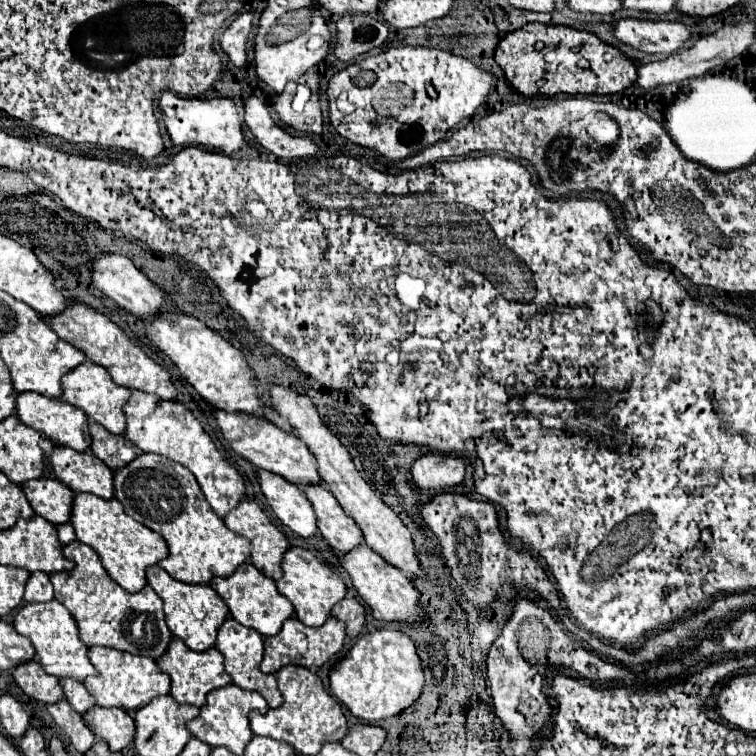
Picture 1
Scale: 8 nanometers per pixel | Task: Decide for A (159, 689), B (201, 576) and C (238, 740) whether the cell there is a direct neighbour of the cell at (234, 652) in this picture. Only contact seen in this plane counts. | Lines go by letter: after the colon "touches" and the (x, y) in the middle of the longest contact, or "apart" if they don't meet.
A: apart
B: apart
C: touches (253, 690)

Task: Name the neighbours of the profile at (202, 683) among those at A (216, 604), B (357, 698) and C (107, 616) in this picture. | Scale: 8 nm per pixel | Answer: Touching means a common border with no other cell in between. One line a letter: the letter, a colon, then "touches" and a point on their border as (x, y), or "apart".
A: touches (190, 647)
B: apart
C: touches (165, 650)

